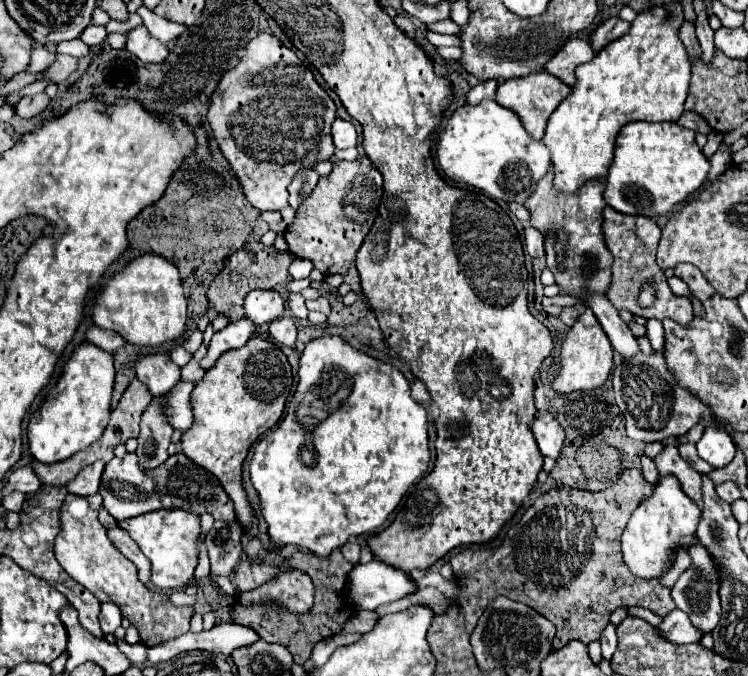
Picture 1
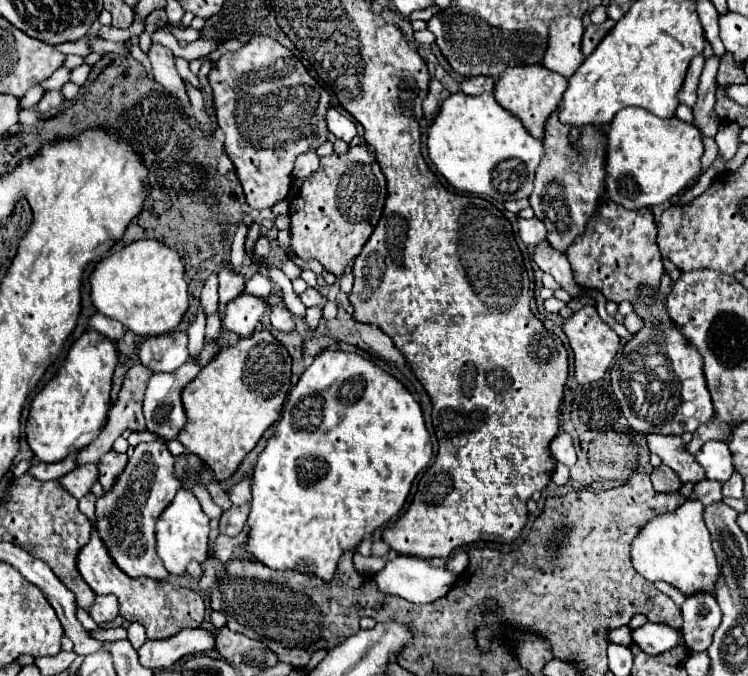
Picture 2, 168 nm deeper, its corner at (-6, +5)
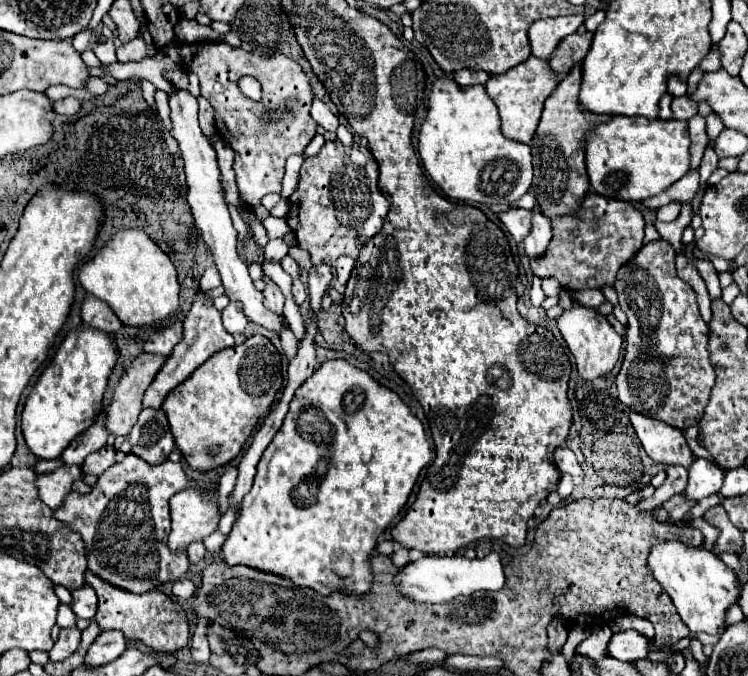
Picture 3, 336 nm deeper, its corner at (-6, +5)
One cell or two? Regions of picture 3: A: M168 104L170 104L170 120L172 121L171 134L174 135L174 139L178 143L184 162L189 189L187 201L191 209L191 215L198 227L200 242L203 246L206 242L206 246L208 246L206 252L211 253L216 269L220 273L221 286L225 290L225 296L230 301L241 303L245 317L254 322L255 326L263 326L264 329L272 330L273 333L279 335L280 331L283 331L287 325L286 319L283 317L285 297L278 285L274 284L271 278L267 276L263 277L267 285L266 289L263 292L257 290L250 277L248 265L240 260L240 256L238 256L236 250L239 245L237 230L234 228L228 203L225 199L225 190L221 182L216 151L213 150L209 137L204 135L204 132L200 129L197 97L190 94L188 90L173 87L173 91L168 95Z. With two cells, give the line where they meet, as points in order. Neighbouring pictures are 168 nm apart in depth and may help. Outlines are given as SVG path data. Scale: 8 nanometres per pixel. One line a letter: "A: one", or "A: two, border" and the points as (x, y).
A: two, border (262, 292), (263, 303), (273, 313), (279, 314), (282, 317)

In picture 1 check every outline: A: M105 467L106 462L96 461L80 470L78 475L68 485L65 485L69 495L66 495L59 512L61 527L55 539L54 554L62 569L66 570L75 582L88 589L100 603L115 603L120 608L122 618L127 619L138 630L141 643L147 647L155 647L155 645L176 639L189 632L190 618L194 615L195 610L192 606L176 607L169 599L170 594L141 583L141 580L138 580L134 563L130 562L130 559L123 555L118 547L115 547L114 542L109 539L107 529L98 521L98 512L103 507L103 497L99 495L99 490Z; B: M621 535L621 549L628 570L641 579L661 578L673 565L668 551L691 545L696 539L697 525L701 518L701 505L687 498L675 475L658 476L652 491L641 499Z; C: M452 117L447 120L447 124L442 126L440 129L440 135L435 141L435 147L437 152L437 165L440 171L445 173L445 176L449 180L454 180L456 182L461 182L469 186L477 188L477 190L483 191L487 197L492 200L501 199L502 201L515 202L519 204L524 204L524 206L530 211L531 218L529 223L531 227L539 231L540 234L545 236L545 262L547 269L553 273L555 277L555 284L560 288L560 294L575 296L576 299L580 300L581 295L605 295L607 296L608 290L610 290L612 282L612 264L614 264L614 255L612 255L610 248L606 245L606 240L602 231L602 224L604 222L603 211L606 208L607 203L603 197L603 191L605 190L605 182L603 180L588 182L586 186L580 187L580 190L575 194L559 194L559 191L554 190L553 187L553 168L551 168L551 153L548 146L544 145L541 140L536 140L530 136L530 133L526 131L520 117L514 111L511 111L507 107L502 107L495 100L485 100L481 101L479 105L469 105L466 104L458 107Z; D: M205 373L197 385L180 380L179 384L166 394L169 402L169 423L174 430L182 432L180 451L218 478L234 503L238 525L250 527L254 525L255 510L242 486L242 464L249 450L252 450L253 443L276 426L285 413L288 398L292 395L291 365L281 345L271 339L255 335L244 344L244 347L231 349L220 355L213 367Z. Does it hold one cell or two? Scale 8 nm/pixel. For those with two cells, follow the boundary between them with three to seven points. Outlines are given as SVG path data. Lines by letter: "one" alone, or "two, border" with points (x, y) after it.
A: two, border (69, 494), (82, 496), (98, 494)
B: one
C: two, border (550, 167), (537, 182), (529, 197), (522, 203)
D: two, border (195, 385), (191, 390), (189, 399), (193, 421), (182, 432)

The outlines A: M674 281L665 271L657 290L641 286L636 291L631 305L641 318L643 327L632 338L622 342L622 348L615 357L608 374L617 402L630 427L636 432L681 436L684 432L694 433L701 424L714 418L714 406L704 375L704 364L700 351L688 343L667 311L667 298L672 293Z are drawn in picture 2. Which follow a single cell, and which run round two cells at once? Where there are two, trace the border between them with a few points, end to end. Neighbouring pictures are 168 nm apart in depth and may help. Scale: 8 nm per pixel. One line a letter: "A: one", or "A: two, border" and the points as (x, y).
A: one

